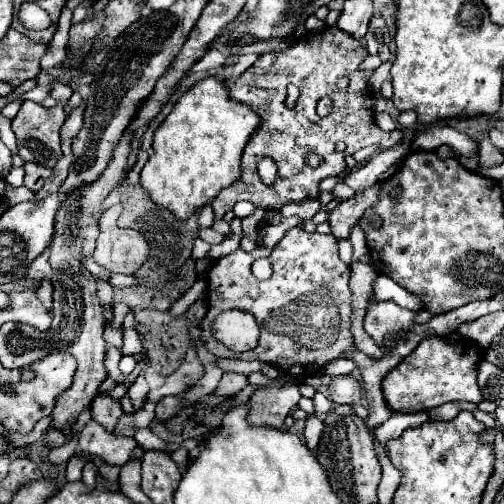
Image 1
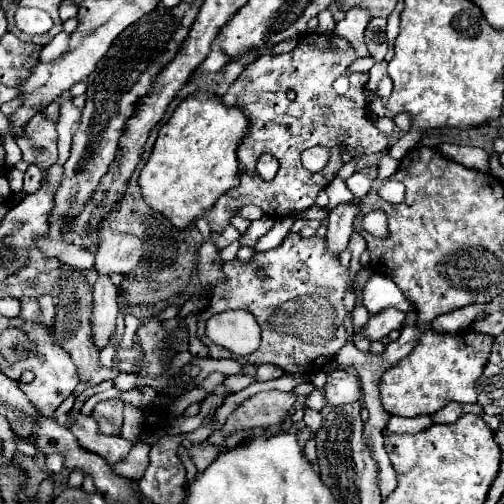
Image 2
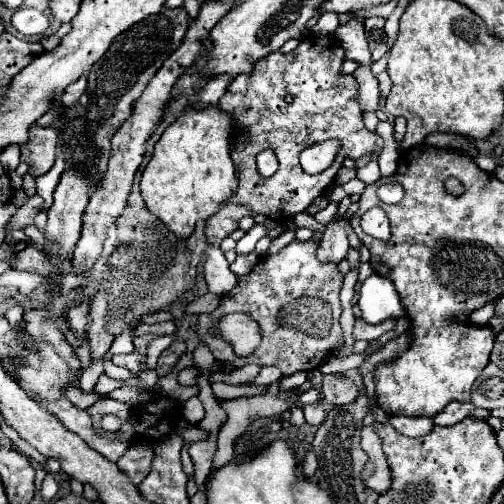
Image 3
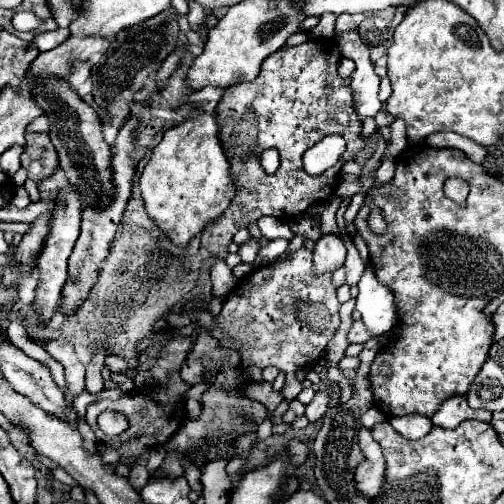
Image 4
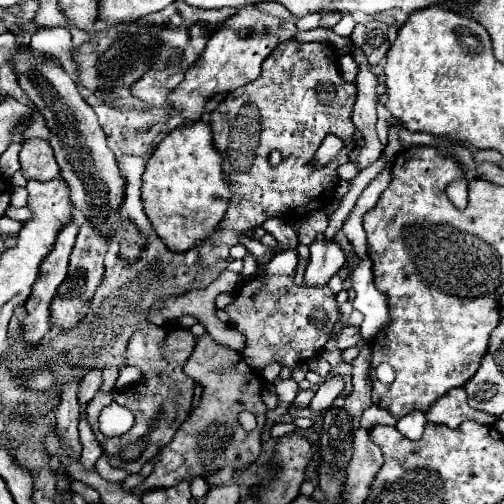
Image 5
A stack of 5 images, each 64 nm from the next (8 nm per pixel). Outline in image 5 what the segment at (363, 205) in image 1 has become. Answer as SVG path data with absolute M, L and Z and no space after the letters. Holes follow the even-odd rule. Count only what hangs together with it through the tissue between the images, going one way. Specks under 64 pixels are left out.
M334 240L314 242L310 246L310 262L306 266L306 284L328 284L328 280L344 266L346 254Z

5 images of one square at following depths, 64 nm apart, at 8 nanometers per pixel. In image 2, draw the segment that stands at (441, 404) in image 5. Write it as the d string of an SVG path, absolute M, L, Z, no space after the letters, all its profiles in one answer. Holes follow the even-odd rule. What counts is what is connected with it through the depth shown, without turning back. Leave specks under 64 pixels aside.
M450 402L444 408L440 408L438 412L432 414L432 420L436 424L452 424L458 416L472 412L472 414L482 414L482 406L480 404L458 404L458 402Z

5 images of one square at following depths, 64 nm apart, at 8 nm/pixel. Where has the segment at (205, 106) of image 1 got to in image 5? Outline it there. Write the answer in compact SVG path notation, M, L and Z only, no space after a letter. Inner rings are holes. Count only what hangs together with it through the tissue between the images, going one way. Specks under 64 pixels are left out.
M202 120L168 132L154 148L142 174L144 212L158 236L176 252L186 252L204 240L224 218L230 198L232 192L224 180L222 156L212 142L212 126Z

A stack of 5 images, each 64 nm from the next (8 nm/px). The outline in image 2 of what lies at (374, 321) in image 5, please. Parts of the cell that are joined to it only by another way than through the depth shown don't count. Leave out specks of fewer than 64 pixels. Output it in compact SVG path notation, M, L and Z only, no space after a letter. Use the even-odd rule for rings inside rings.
M374 274L368 280L368 284L364 286L362 302L370 314L374 314L386 306L396 306L402 312L414 310L414 304L400 292L400 288L388 276L382 276L382 274Z

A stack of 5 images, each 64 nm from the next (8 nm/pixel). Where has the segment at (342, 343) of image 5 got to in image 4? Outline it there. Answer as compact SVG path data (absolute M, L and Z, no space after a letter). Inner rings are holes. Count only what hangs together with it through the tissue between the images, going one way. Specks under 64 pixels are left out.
M356 320L354 324L352 324L352 328L350 328L350 332L348 332L348 342L360 342L360 344L364 344L364 342L368 342L374 334L370 334L370 330L360 322L360 320Z

